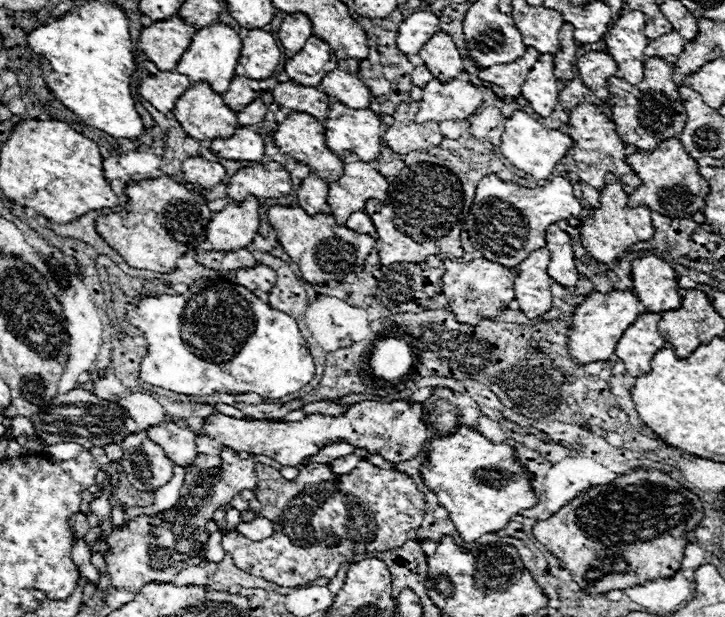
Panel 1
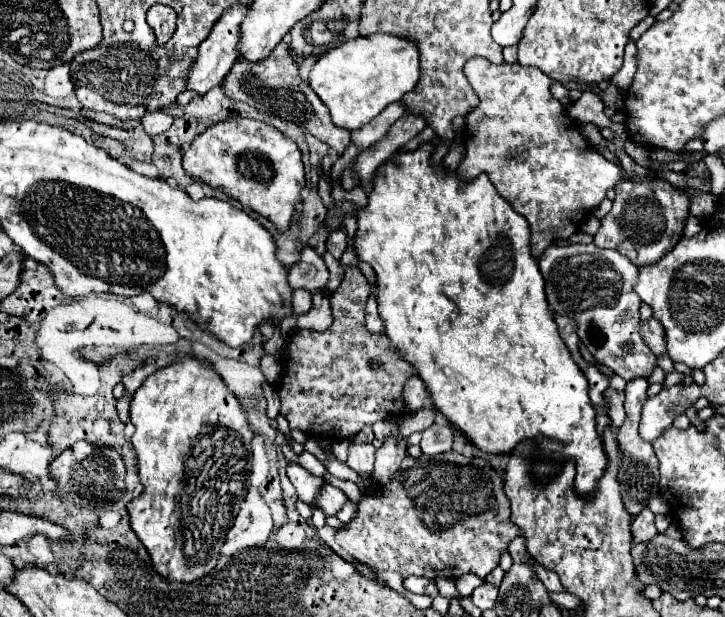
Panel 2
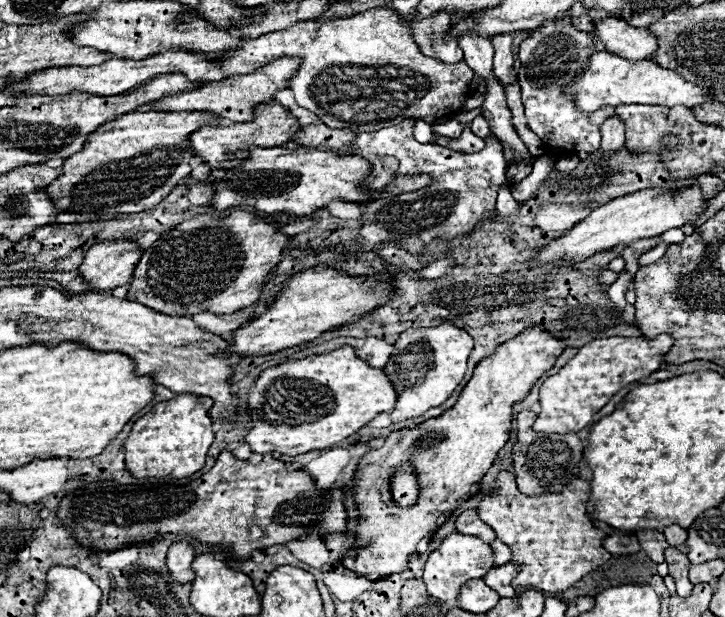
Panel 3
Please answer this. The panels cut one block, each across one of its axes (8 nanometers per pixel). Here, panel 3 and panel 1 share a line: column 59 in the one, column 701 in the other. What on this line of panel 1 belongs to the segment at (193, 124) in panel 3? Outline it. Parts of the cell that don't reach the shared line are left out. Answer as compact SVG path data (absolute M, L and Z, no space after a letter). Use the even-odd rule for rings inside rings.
M664 140L664 144L660 144L660 148L654 148L652 152L630 154L626 158L626 164L642 180L642 186L628 196L630 206L648 206L650 210L668 218L692 218L692 214L704 208L708 182L698 174L696 160L686 154L680 140Z

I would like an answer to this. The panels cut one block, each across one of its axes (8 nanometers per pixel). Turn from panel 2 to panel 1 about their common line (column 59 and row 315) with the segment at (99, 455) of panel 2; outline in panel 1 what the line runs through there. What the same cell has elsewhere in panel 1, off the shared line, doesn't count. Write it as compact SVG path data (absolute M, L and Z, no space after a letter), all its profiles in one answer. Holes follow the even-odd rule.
M484 258L466 264L444 260L444 264L446 264L446 274L442 276L442 284L444 284L442 294L448 298L450 312L454 312L460 322L478 324L482 318L494 318L508 308L508 302L514 300L514 288L512 288L516 280L514 268L504 268Z

